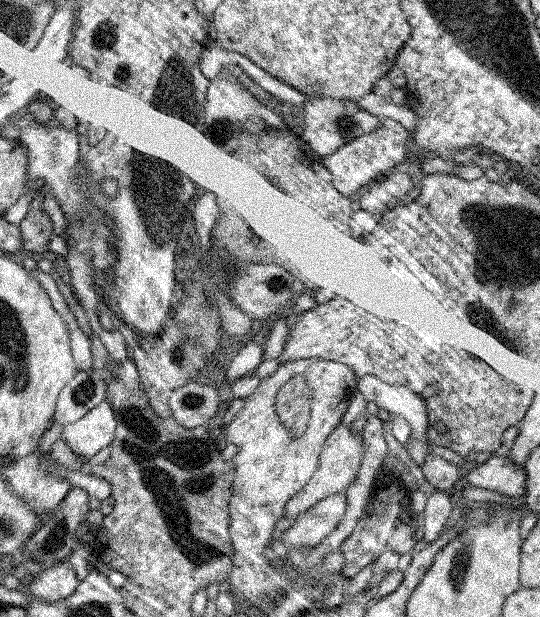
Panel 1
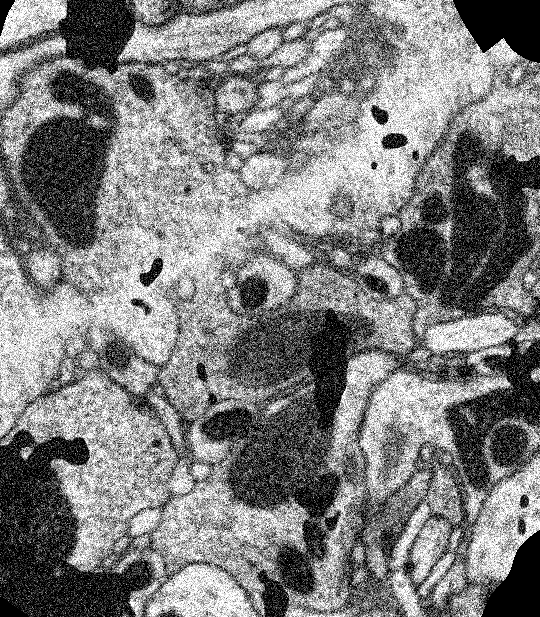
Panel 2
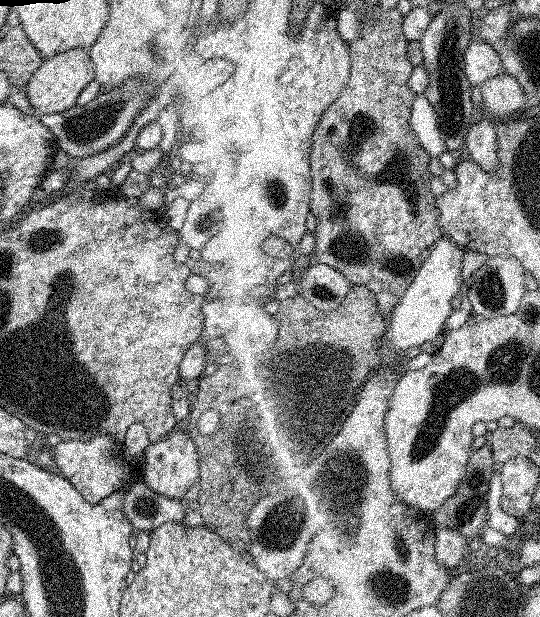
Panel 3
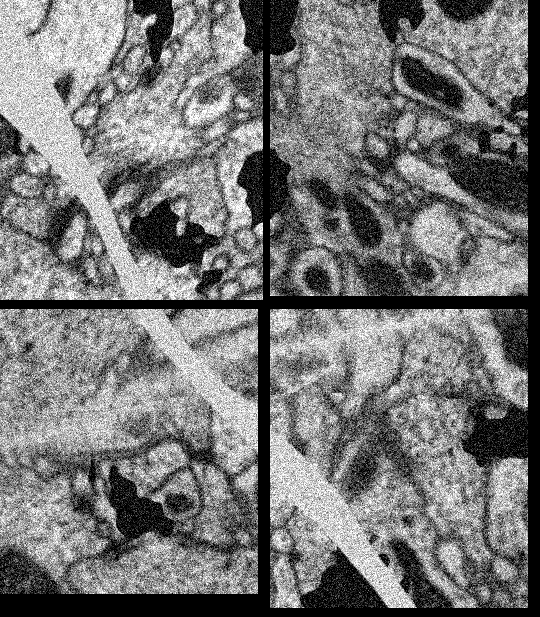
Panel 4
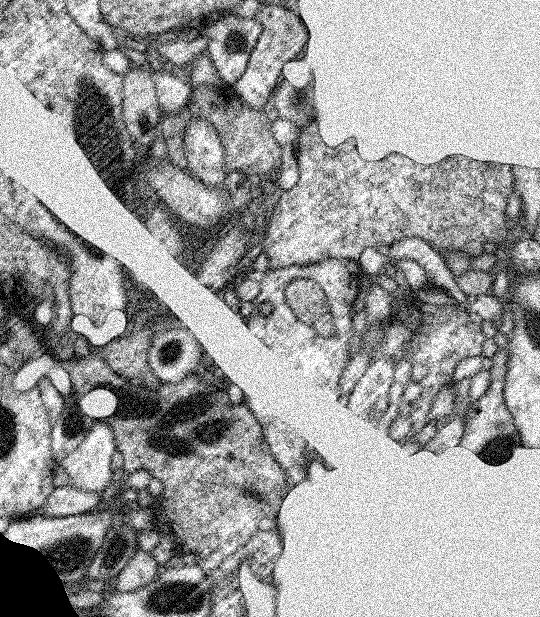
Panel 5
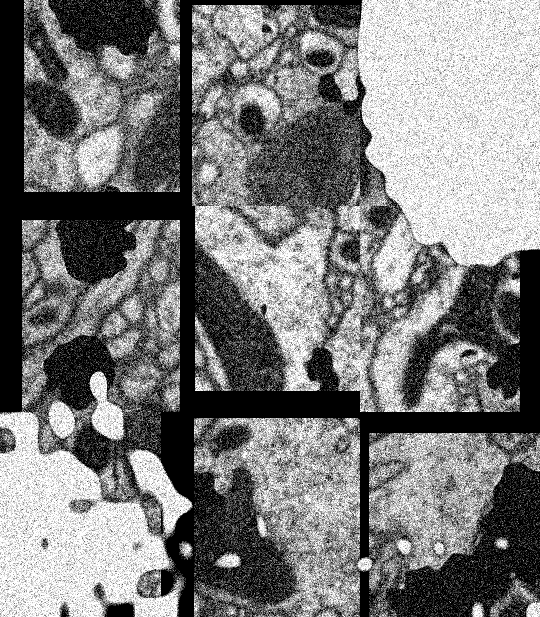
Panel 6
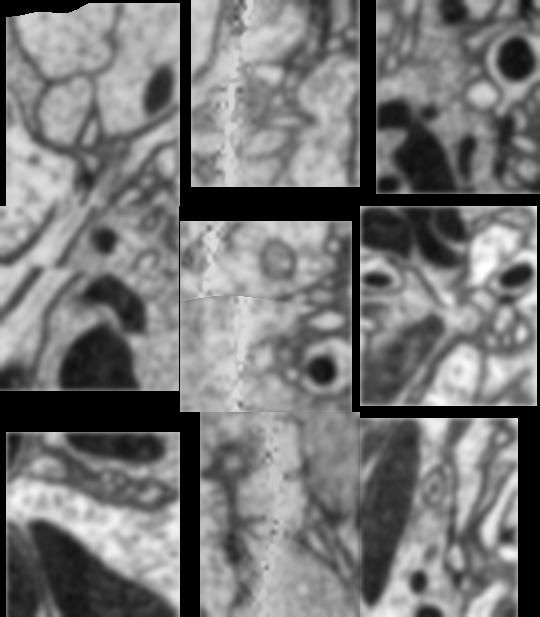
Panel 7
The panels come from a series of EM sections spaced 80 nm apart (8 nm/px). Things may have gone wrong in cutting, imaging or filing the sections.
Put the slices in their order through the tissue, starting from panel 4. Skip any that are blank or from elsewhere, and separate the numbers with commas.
4, 5, 1, 7, 2, 6, 3

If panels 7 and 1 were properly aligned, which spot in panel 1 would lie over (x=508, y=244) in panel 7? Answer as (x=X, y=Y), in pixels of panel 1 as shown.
(x=85, y=427)

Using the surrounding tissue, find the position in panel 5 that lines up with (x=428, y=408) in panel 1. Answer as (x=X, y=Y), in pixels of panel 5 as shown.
(x=427, y=243)

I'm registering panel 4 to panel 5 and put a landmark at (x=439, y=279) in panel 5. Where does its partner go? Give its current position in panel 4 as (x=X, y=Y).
(x=60, y=205)

